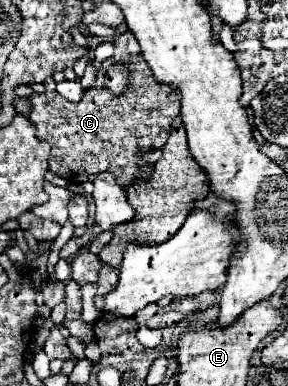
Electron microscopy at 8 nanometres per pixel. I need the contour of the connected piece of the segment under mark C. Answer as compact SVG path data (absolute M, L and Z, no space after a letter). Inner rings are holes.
M120 33L114 39L114 47L116 53L97 70L96 87L88 89L80 103L64 101L58 91L32 93L26 97L30 101L30 119L38 129L36 135L50 141L52 145L50 171L68 183L84 183L88 181L88 175L98 175L102 171L114 173L120 187L126 187L140 177L148 177L152 169L138 169L138 155L142 151L164 147L172 119L180 113L176 91L170 85L158 83L142 55L132 51L138 49L132 33ZM118 62L126 63L132 69L132 83L124 95L112 95L102 85L108 67Z

